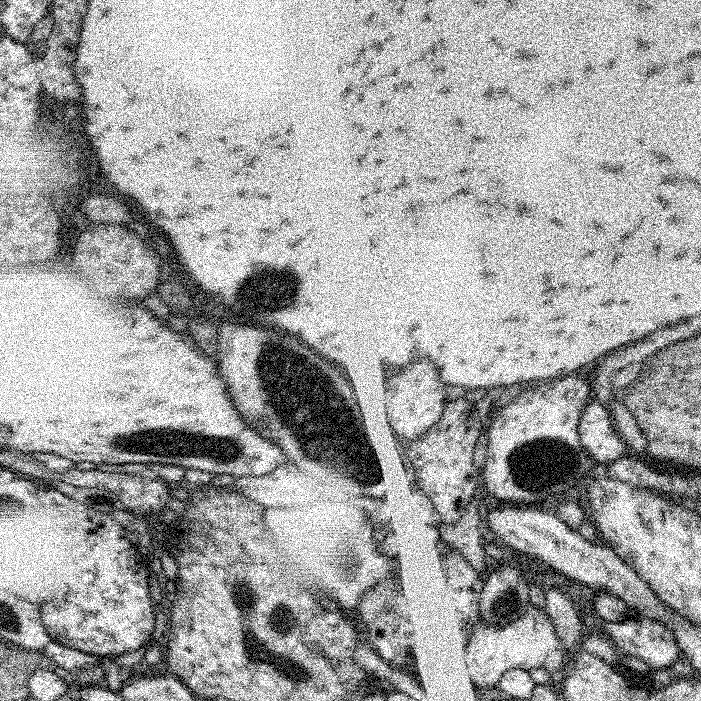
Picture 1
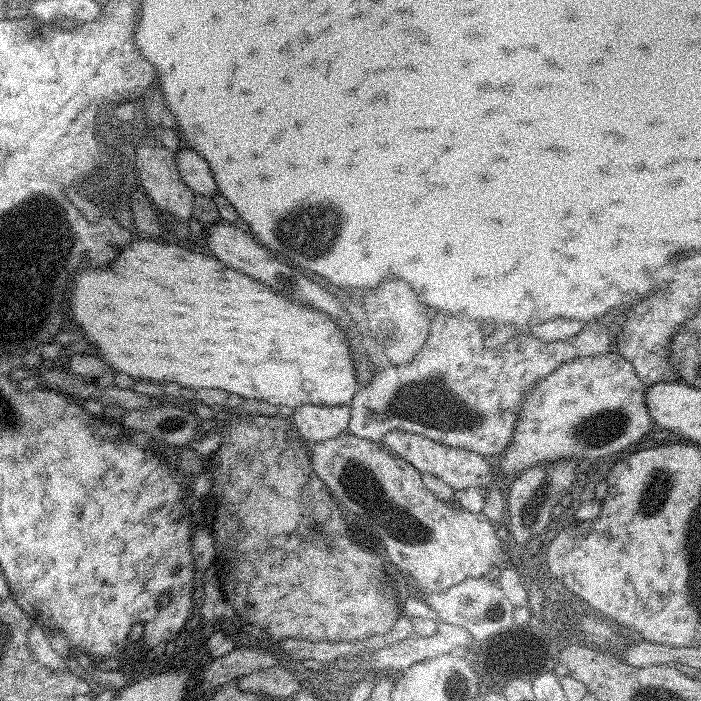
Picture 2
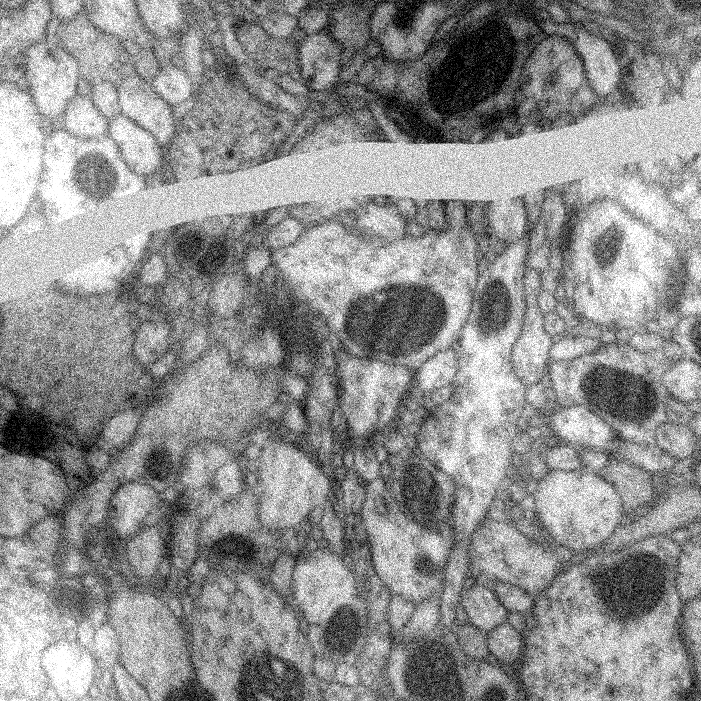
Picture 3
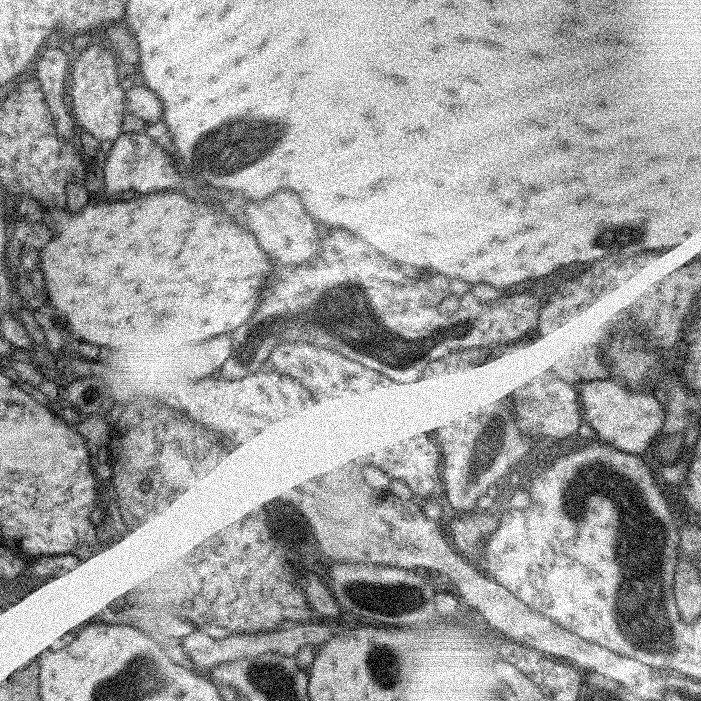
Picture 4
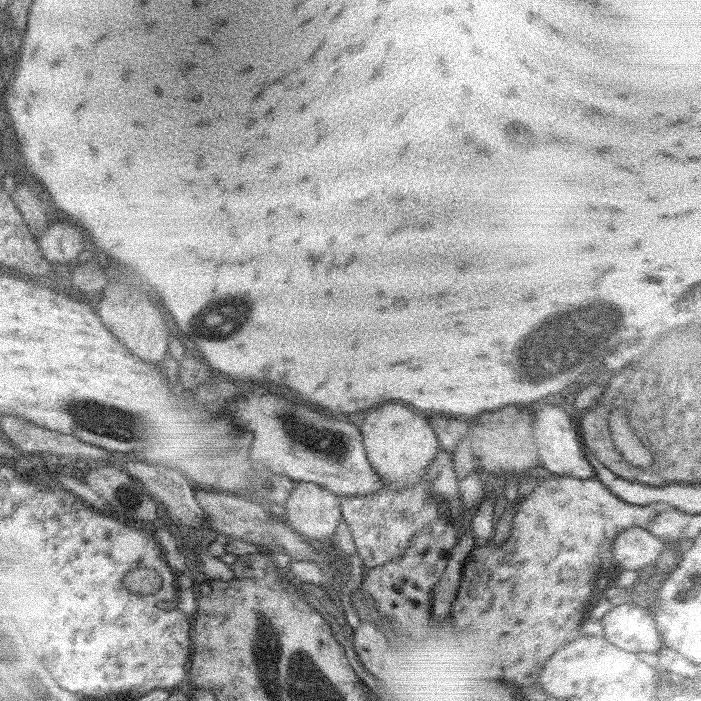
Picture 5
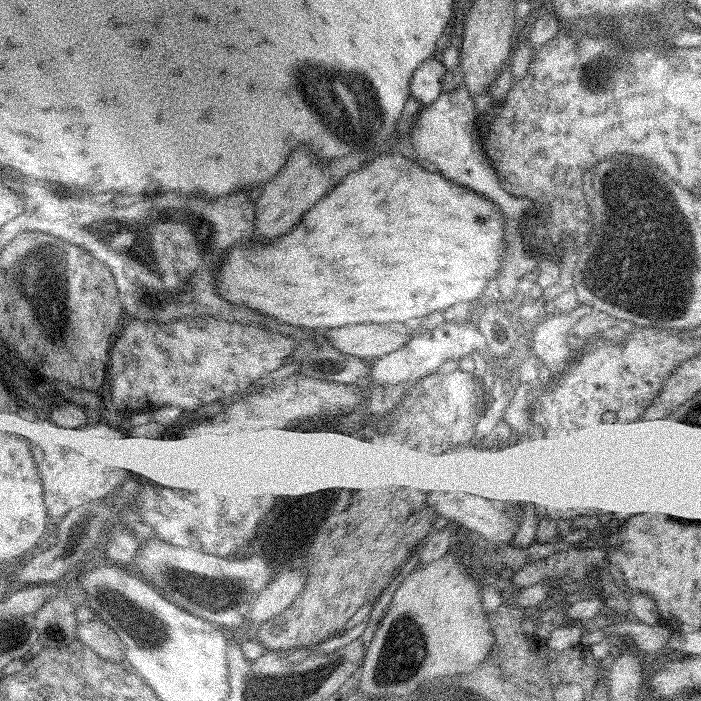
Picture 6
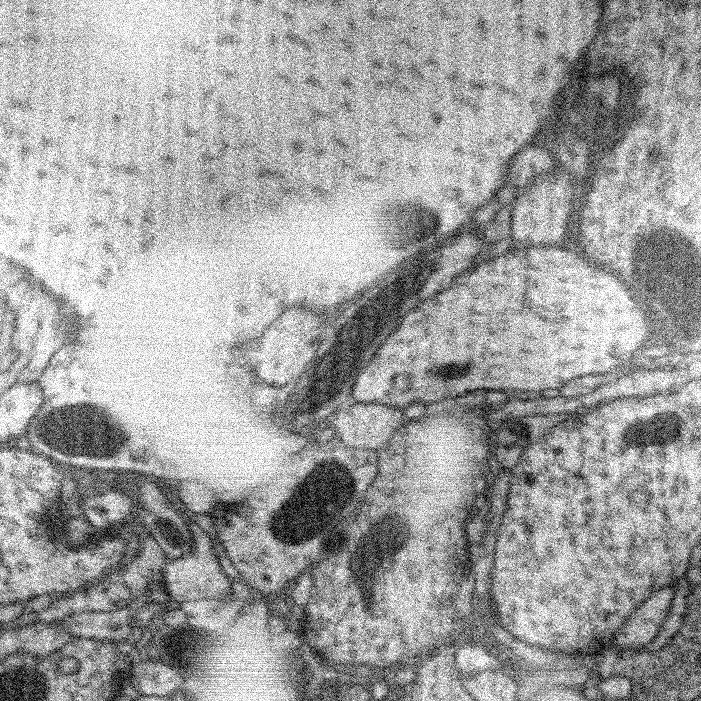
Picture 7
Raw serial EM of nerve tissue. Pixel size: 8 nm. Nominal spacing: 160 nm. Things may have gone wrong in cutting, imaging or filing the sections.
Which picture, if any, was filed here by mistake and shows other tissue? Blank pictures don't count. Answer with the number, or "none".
3

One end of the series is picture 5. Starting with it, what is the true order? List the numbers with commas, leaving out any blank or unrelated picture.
5, 1, 7, 2, 4, 6

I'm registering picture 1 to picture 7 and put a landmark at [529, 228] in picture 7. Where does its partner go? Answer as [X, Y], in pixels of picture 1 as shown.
[134, 266]

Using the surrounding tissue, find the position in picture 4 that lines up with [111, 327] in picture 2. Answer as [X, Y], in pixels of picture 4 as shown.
[35, 291]

